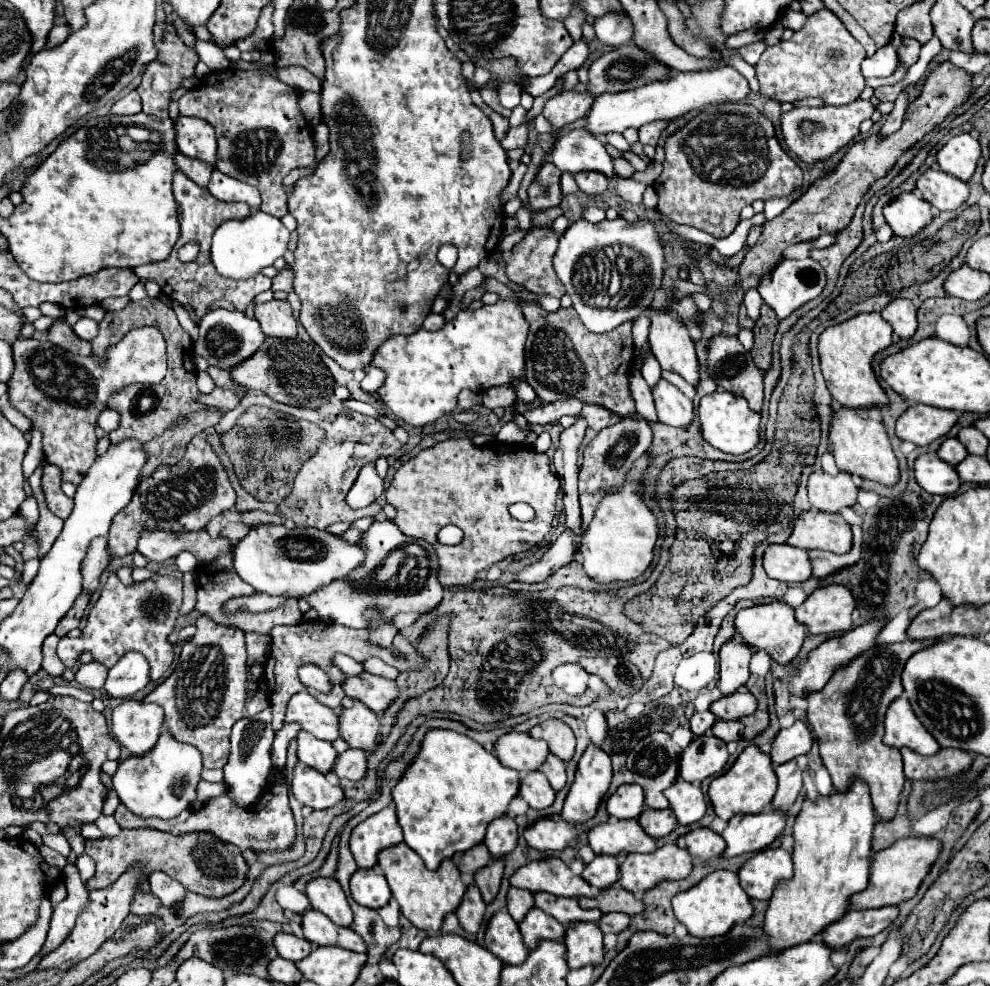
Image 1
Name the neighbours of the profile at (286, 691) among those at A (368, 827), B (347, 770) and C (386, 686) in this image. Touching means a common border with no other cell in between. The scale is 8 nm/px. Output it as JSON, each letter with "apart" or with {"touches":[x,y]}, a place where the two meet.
{"A":"apart","B":"apart","C":{"touches":[342,687]}}

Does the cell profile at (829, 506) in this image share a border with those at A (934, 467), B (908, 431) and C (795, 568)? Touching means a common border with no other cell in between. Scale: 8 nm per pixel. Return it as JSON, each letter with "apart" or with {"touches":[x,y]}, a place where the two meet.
{"A":"apart","B":"apart","C":"apart"}

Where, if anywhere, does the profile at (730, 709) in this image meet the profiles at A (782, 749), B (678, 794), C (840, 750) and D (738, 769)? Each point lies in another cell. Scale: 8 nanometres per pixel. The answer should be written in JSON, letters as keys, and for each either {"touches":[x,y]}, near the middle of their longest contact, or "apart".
{"A":"apart","B":"apart","C":"apart","D":"apart"}

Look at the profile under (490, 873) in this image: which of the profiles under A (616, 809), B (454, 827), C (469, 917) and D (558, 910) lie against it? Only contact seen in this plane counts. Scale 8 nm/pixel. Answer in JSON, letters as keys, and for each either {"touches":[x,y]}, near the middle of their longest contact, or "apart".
{"A":"apart","B":"apart","C":{"touches":[479,891]},"D":"apart"}

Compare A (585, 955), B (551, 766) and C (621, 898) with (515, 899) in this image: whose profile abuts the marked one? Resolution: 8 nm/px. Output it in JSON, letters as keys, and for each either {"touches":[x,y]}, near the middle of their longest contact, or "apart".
{"A":"apart","B":"apart","C":"apart"}

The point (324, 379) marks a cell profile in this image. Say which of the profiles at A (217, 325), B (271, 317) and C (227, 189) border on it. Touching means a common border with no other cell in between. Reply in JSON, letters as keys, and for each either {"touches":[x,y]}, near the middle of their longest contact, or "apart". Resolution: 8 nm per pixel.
{"A":{"touches":[251,356]},"B":{"touches":[278,337]},"C":"apart"}

